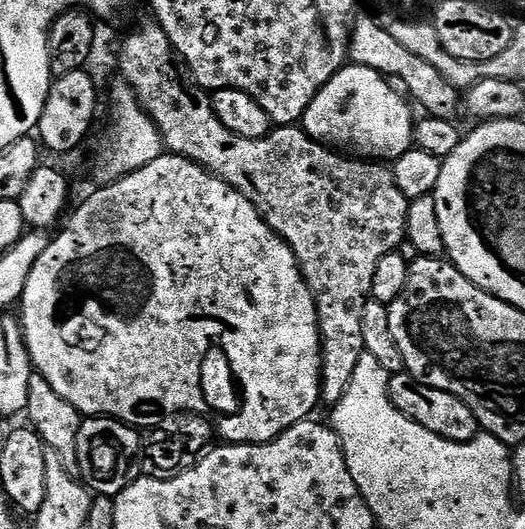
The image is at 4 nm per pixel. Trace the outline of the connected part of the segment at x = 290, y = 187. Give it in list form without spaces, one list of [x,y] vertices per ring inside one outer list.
[[[145,23],[138,31],[129,34],[124,39],[119,51],[117,65],[121,68],[120,80],[133,88],[133,94],[137,97],[137,102],[145,108],[145,112],[155,123],[155,127],[161,136],[162,146],[170,154],[194,161],[195,164],[203,166],[208,173],[214,173],[216,177],[223,179],[231,187],[235,187],[235,191],[243,194],[261,212],[261,217],[269,224],[271,231],[278,233],[291,247],[297,265],[300,267],[302,275],[305,276],[307,287],[315,299],[317,322],[321,328],[321,401],[324,404],[327,403],[326,406],[329,407],[336,405],[340,397],[347,391],[347,383],[351,381],[351,375],[355,373],[355,363],[359,363],[361,356],[366,353],[365,344],[363,343],[363,307],[371,300],[375,267],[379,267],[379,259],[383,259],[383,255],[396,253],[399,245],[406,239],[405,228],[407,227],[409,200],[405,198],[403,191],[399,191],[399,187],[393,178],[392,168],[372,159],[354,159],[352,156],[342,155],[340,152],[330,149],[328,145],[313,140],[301,127],[277,127],[267,136],[259,139],[243,139],[243,135],[235,135],[235,131],[227,131],[227,127],[223,127],[223,123],[219,123],[219,115],[215,115],[212,96],[193,80],[193,76],[189,74],[189,69],[184,61],[177,56],[172,43],[167,39],[166,32],[163,31],[161,25],[156,23],[150,23],[150,25]]]

